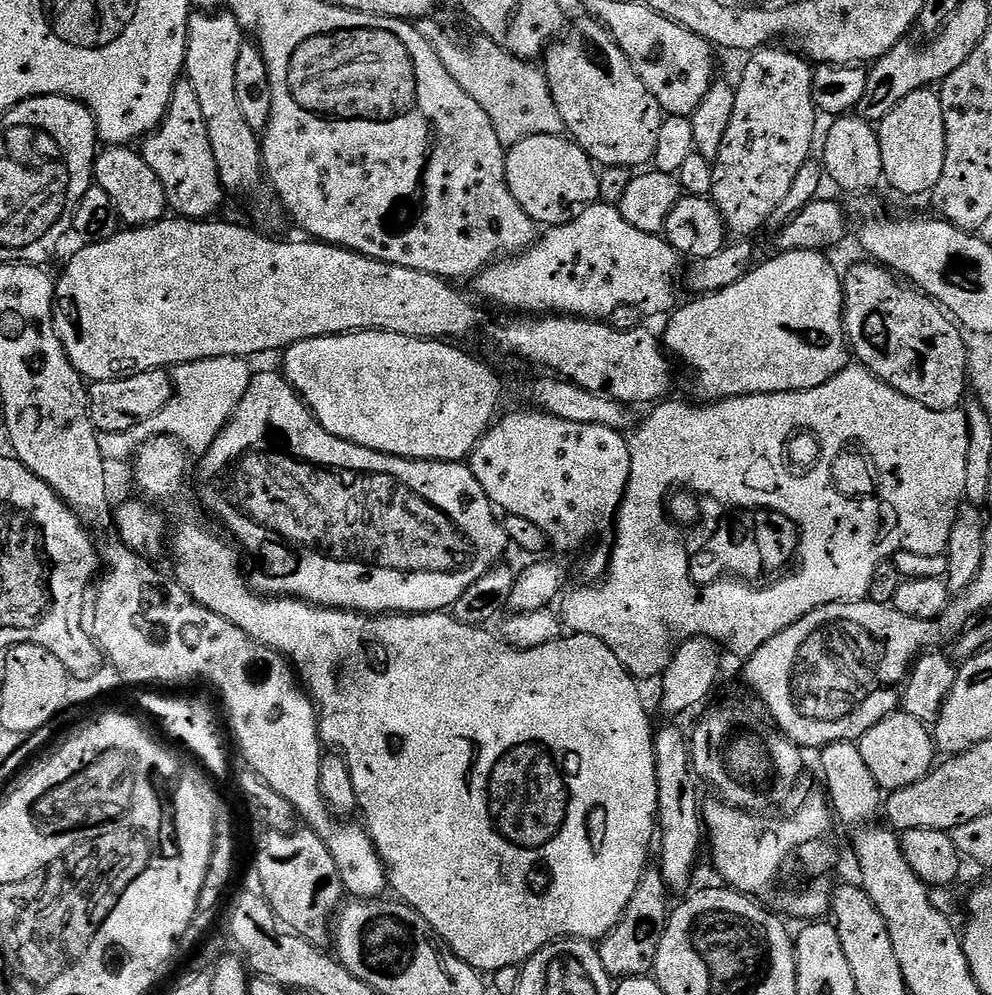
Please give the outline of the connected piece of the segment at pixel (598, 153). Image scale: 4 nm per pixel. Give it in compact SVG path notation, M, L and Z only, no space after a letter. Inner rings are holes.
M595 18L583 19L576 20L573 24L571 21L562 38L553 40L542 57L542 71L548 79L554 106L558 106L558 114L562 114L564 132L593 162L604 168L636 170L641 166L651 165L654 161L654 150L658 146L658 130L666 114L658 106L654 94L650 94L646 82L638 78L622 46L614 42L608 29Z

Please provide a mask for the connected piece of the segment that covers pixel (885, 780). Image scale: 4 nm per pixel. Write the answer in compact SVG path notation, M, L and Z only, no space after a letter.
M902 710L882 718L878 726L870 726L858 743L862 759L870 774L874 774L874 782L878 782L878 786L888 794L926 778L938 760L938 749L929 725L918 718L910 718L910 714Z

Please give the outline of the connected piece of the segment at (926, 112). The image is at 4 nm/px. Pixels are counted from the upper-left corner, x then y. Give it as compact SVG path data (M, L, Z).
M919 88L914 94L906 94L884 120L879 121L878 135L882 150L883 179L896 192L904 196L920 196L931 193L942 178L942 166L946 166L946 122L942 118L942 102L939 91Z

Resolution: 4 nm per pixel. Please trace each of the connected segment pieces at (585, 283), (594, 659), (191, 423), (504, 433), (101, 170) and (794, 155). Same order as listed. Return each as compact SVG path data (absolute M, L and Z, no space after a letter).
M595 202L582 208L572 220L549 227L544 233L525 252L501 258L481 270L474 280L475 295L481 301L489 300L500 308L509 308L512 314L578 316L593 322L603 321L622 306L634 306L645 317L659 312L668 314L677 307L676 275L682 272L680 253L668 245L663 235L630 226L617 205Z
M192 512L186 513L177 522L176 533L173 536L171 533L170 536L170 548L172 544L172 556L176 559L177 564L176 573L174 573L175 579L192 595L193 600L196 600L202 606L206 606L214 614L234 622L234 626L241 628L252 640L256 640L259 644L265 644L268 648L273 648L275 652L281 652L294 665L300 683L310 693L318 709L321 741L329 749L338 749L340 755L343 756L348 764L350 778L354 782L354 794L356 795L359 811L361 813L364 811L365 821L363 820L363 823L366 825L368 833L372 835L374 846L378 850L385 868L388 869L388 883L391 891L396 891L397 894L395 893L395 895L403 903L411 906L418 914L422 914L422 918L426 918L426 922L430 922L430 926L439 934L441 940L448 945L450 951L458 958L465 960L472 968L479 970L481 973L489 974L488 972L500 972L503 968L514 967L513 969L515 969L517 966L522 966L538 950L542 950L547 944L553 944L555 940L590 940L599 942L607 936L610 930L614 930L614 926L622 918L626 906L630 906L630 898L634 898L634 894L640 885L640 879L644 877L645 871L649 867L648 851L651 848L653 851L654 837L658 832L656 822L658 778L656 777L654 727L652 728L652 720L648 717L647 710L644 709L644 700L640 697L641 685L636 677L631 676L622 666L622 662L618 662L618 658L614 658L614 650L610 650L610 646L606 646L606 642L598 642L598 638L590 638L586 634L568 634L554 642L546 642L546 646L538 646L534 650L518 650L517 648L511 648L495 631L492 631L493 633L487 632L489 630L487 627L463 624L461 620L456 619L455 616L447 611L417 612L415 614L361 614L339 608L317 608L315 604L305 604L304 601L295 598L269 598L263 594L257 594L252 585L248 583L245 569L240 569L241 553L238 551L237 545L225 539L219 531L217 532L211 532Z
M227 356L179 365L180 380L178 376L174 384L174 394L153 420L125 432L99 433L100 453L104 455L105 461L131 461L141 446L153 436L172 436L192 454L208 452L220 431L231 422L236 407L240 405L250 386L254 372L253 369L248 369L248 364L247 359Z
M505 411L472 451L470 467L474 478L478 478L478 486L486 490L488 500L501 513L534 522L553 549L572 552L591 536L613 527L630 482L628 440L625 433L606 426L586 426L582 422L566 422L549 412L531 411Z
M105 147L96 158L94 184L101 187L110 196L119 219L125 225L156 224L165 219L166 213L169 211L166 190L162 190L162 182L158 182L158 174L154 174L154 170L150 170L150 166L146 166L143 155L135 147Z
M769 46L751 53L747 60L748 65L740 76L740 84L735 85L734 115L730 117L726 138L722 138L722 150L718 150L718 158L712 166L714 182L710 197L724 219L725 229L731 235L733 232L736 238L755 237L755 232L771 221L774 210L782 206L782 198L786 198L798 170L809 163L811 156L808 155L816 140L818 119L816 103L812 97L814 68L799 52L784 46Z

